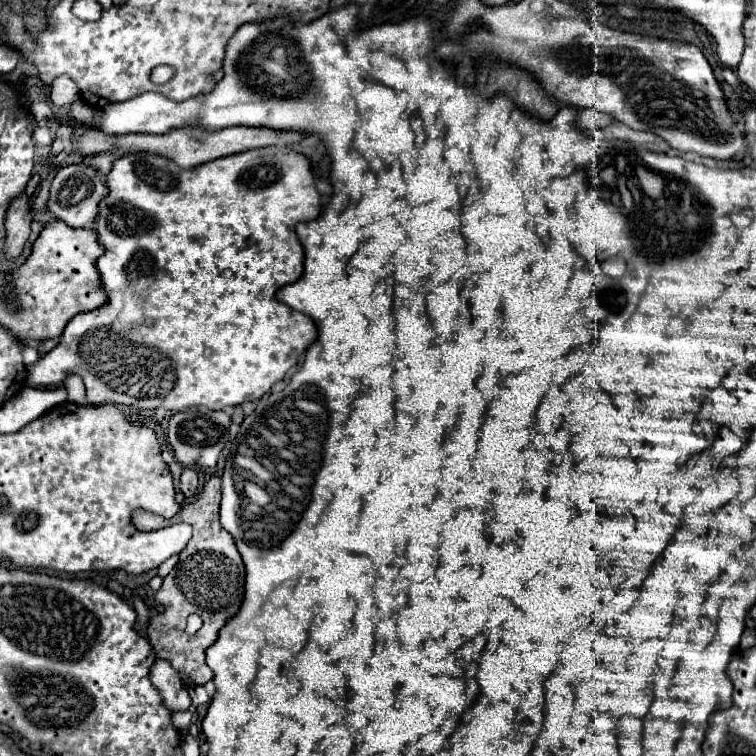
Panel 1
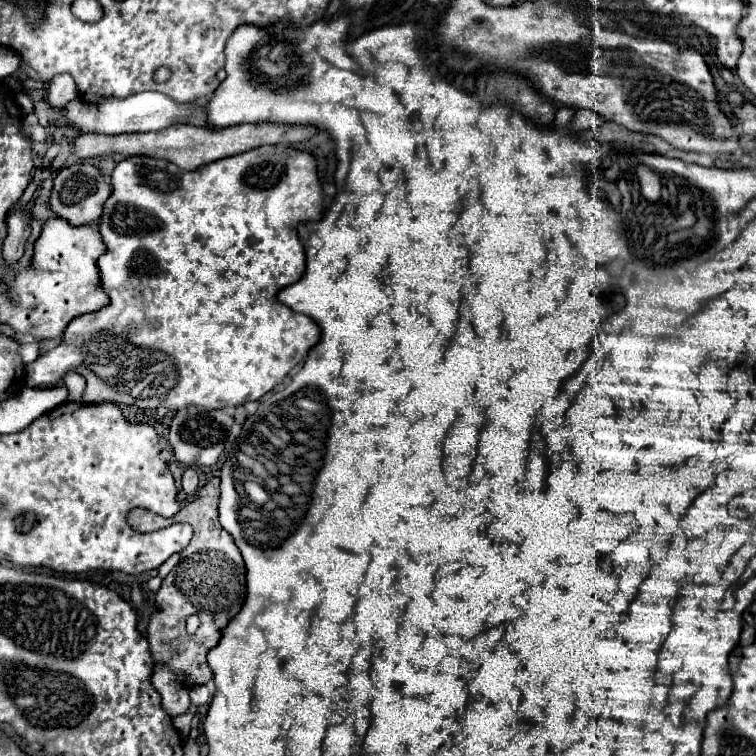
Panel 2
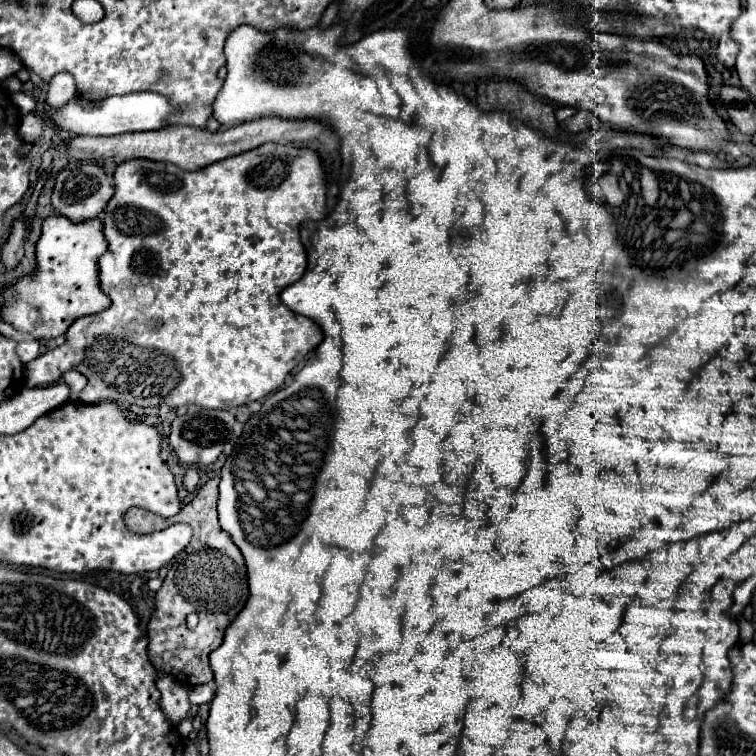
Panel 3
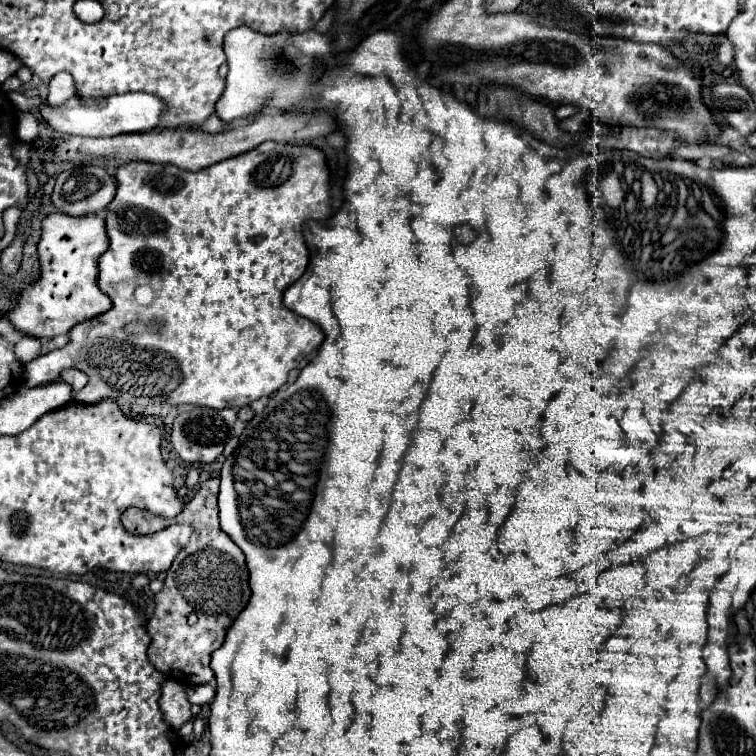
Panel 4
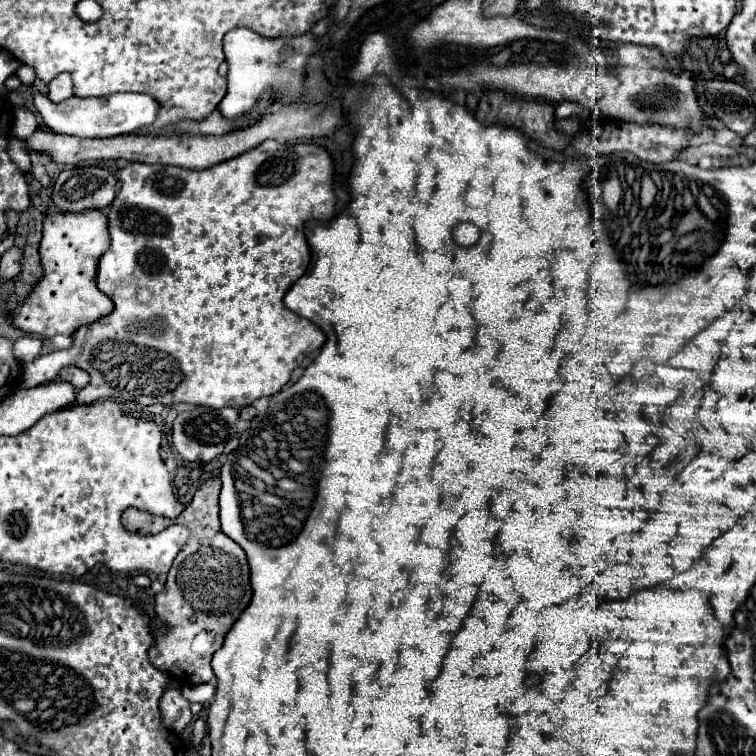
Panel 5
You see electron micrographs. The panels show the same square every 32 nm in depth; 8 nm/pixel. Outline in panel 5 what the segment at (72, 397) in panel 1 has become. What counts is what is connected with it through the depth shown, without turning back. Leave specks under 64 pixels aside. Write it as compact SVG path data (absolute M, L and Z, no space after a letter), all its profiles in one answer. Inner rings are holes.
M68 366L68 368L62 368L62 370L60 370L60 380L70 382L76 390L82 390L82 388L88 384L90 376L88 376L84 370L80 370L80 368Z

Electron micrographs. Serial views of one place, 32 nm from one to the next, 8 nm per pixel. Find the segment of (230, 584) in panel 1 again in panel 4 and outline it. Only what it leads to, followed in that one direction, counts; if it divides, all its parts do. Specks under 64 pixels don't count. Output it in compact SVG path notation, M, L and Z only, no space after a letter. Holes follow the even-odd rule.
M220 478L206 480L196 496L174 518L160 518L156 514L150 514L148 510L138 508L128 508L122 514L122 524L132 534L152 534L176 522L188 522L194 530L186 548L172 562L164 580L164 588L154 598L154 616L146 626L152 638L148 648L150 662L162 674L182 686L198 686L214 678L214 672L210 668L210 654L222 646L226 630L246 608L250 598L244 554L232 542L232 538L222 532L218 524L218 484ZM190 612L196 612L198 616L196 626L188 626L186 622L186 616Z

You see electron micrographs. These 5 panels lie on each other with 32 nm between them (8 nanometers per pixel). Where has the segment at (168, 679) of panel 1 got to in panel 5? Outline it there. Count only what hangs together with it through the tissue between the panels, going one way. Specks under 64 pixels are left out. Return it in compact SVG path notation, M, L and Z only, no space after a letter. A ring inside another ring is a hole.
M168 686L164 690L160 698L160 712L162 712L162 724L176 734L180 734L184 726L192 722L190 702L182 696L182 690L176 686Z

